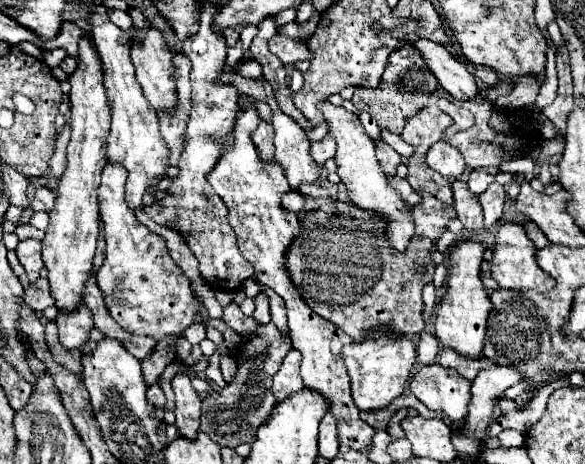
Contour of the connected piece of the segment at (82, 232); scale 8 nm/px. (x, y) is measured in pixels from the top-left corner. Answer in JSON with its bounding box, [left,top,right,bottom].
[42,40,110,312]

